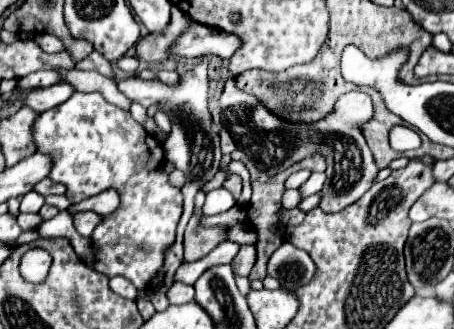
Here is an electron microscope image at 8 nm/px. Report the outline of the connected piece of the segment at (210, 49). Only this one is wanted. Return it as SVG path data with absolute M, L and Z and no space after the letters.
M190 20L190 28L178 38L174 46L174 56L186 58L202 58L202 56L218 56L218 58L232 58L240 48L240 38L236 34L228 34L224 30L216 30L212 26L202 26Z

